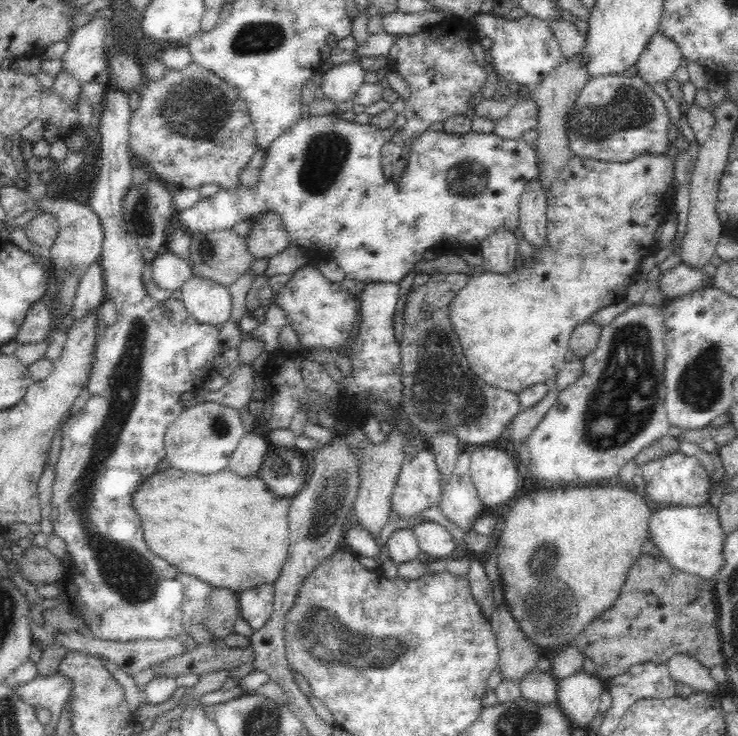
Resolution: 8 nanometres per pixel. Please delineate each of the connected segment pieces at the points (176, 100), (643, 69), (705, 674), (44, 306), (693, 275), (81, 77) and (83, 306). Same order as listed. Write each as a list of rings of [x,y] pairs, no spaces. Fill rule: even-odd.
[[[191,62],[182,70],[166,69],[159,79],[143,80],[139,93],[139,106],[131,112],[129,120],[130,153],[134,165],[144,166],[149,175],[172,189],[199,189],[216,183],[220,189],[233,189],[241,185],[238,174],[260,147],[249,108],[240,98],[238,90],[216,74]]]
[[[658,29],[650,38],[636,62],[637,72],[648,84],[664,83],[674,76],[678,66],[683,64],[678,45]]]
[[[676,654],[668,660],[669,673],[676,683],[686,684],[694,691],[704,693],[718,693],[720,684],[714,682],[709,668],[700,665],[698,660],[686,654]]]
[[[38,300],[30,306],[15,338],[22,344],[42,342],[50,334],[50,324],[52,324],[52,316],[47,300]]]
[[[686,263],[674,266],[656,281],[660,281],[660,289],[665,294],[666,300],[681,297],[692,290],[704,289],[707,284],[713,284],[713,280],[709,282],[706,274],[700,268],[693,268]]]
[[[98,12],[89,20],[87,24],[78,27],[68,40],[68,47],[61,56],[63,72],[69,74],[78,83],[98,82],[107,85],[109,80],[109,70],[107,65],[106,48],[103,44],[104,37],[108,30],[113,32],[114,26],[112,17],[101,16]]]
[[[97,261],[92,262],[79,282],[73,308],[69,310],[69,321],[74,323],[90,310],[98,309],[105,298],[102,268]]]

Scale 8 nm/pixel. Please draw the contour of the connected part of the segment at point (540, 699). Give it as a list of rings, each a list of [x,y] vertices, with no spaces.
[[[536,667],[520,682],[521,697],[540,704],[556,702],[557,688],[557,679],[552,671],[540,671]]]

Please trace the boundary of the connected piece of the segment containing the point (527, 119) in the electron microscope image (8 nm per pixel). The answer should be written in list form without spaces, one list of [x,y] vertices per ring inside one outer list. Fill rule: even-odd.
[[[529,96],[518,99],[508,113],[495,123],[492,134],[501,138],[516,139],[522,137],[526,130],[536,129],[538,124],[538,105]]]

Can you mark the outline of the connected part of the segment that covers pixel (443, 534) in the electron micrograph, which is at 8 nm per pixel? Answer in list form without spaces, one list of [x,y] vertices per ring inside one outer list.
[[[422,521],[412,527],[419,549],[434,558],[449,560],[456,544],[446,527],[434,521]]]

